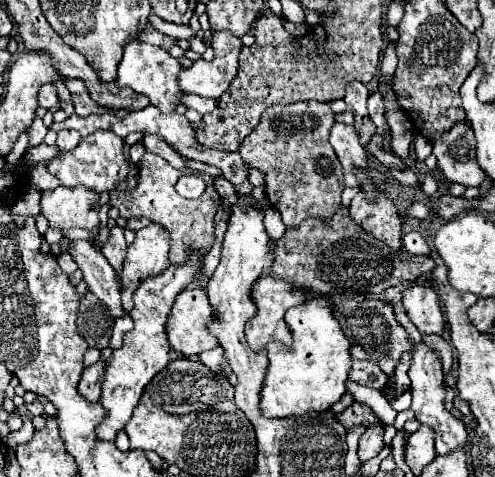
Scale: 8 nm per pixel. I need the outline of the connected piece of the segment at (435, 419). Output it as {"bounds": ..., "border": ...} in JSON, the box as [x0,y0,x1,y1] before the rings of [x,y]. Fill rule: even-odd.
{"bounds":[409,345,467,455],"border":[[[419,345],[415,349],[413,359],[411,359],[411,367],[409,367],[409,379],[411,379],[411,393],[413,393],[411,409],[413,409],[415,419],[419,423],[429,425],[435,431],[437,455],[453,451],[455,447],[463,447],[467,443],[465,423],[445,409],[445,401],[443,399],[447,395],[447,389],[445,389],[445,381],[443,381],[441,361],[439,361],[439,355],[433,349],[429,349],[427,345]]]}

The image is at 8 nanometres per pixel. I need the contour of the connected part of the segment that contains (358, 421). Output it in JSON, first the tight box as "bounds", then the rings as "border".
{"bounds":[335,403,379,427],"border":[[[353,403],[351,409],[347,407],[347,411],[343,411],[343,415],[335,415],[345,427],[353,427],[353,425],[373,425],[375,421],[379,421],[375,417],[375,413],[361,403]]]}

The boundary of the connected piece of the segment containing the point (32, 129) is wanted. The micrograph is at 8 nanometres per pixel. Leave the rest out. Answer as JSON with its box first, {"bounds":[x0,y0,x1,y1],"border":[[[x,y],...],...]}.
{"bounds":[27,117,47,147],"border":[[[35,117],[35,119],[31,121],[31,125],[29,125],[27,131],[29,131],[29,145],[31,145],[31,147],[43,143],[43,137],[47,135],[47,127],[45,127],[45,123],[43,123],[41,117]]]}

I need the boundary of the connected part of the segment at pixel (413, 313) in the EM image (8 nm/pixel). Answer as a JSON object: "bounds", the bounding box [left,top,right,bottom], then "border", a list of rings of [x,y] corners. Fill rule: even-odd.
{"bounds":[403,285,445,335],"border":[[[413,285],[405,291],[403,297],[405,311],[409,319],[417,325],[423,335],[441,335],[445,329],[443,313],[439,307],[437,293],[425,285]]]}

